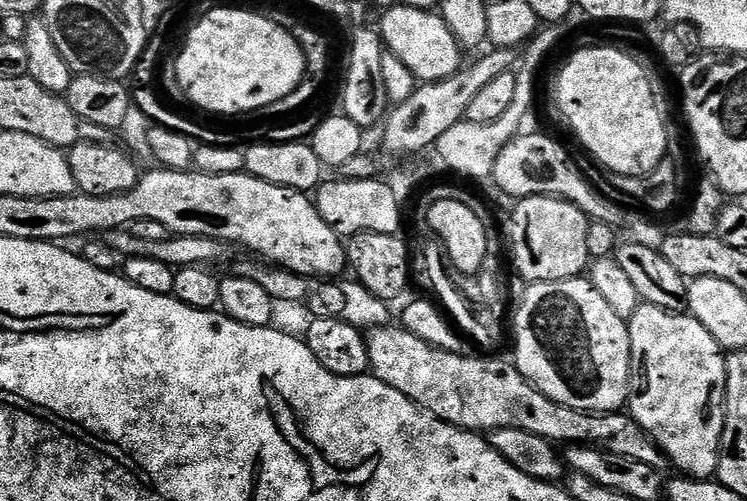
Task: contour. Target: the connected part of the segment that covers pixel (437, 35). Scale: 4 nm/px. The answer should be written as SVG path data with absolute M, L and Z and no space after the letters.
M400 2L381 16L384 17L381 18L380 24L378 23L378 31L385 49L393 52L402 62L402 66L406 66L415 74L417 81L445 80L460 71L462 47L440 14L408 8Z

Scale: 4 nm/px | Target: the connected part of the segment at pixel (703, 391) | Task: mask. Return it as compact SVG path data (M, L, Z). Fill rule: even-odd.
M641 303L639 310L628 321L628 333L630 334L630 354L632 355L632 377L628 380L627 411L633 420L640 423L642 430L648 432L649 438L668 457L671 467L677 468L675 470L677 473L697 480L715 477L716 467L720 461L720 439L724 433L724 399L726 398L726 366L728 365L725 349L721 348L720 343L712 337L710 330L706 330L706 326L702 326L702 322L698 322L692 315L668 312L665 308L659 308L653 304Z

